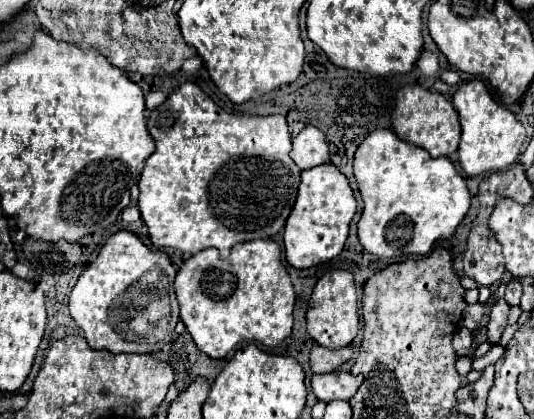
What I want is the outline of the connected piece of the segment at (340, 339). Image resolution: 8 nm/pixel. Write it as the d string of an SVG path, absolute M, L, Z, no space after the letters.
M343 269L327 271L315 285L309 307L307 307L307 333L311 339L327 349L339 349L351 345L359 333L359 313L357 313L357 293L353 275Z

